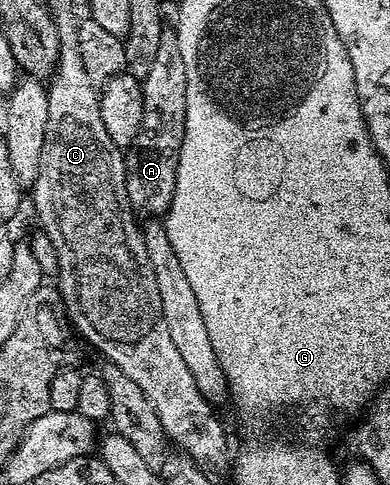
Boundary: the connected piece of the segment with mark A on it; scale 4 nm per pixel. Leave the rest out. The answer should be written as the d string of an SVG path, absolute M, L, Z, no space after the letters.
M164 29L153 64L141 81L143 119L135 137L134 148L128 149L125 154L127 195L131 209L140 215L163 216L171 206L177 186L179 149L185 136L185 60L181 56L174 29Z

